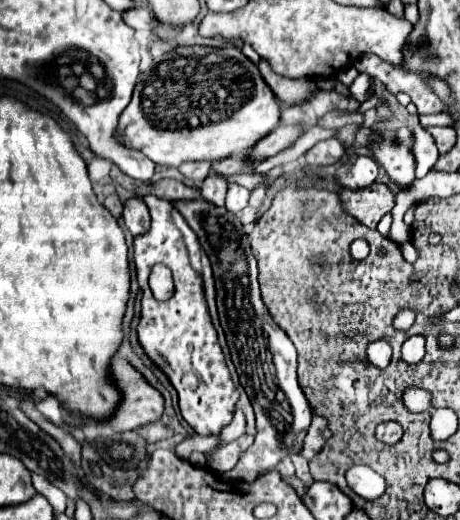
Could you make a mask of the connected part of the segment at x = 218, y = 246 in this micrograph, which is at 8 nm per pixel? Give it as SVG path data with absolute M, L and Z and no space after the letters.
M177 201L175 207L197 233L201 247L209 255L215 277L221 327L227 335L227 345L231 349L233 363L239 373L239 381L255 409L255 443L241 455L235 469L225 473L227 479L251 483L259 473L275 469L275 465L285 455L299 453L303 437L307 435L307 427L311 425L313 413L297 383L297 353L285 331L281 331L273 323L261 299L257 281L257 261L251 253L249 239L239 219L225 207L221 211L205 201Z

